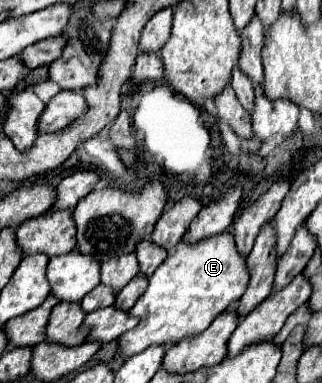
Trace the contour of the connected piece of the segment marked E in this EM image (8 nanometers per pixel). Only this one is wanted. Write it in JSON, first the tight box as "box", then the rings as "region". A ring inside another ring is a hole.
{"box":[118,231,250,357],"region":[[[224,231],[220,235],[210,235],[208,239],[200,239],[196,243],[186,243],[182,239],[176,245],[174,253],[170,253],[166,257],[166,261],[154,271],[154,275],[150,277],[148,289],[136,301],[136,305],[130,309],[130,315],[140,317],[140,323],[120,337],[118,353],[124,357],[132,357],[150,345],[166,345],[166,343],[172,345],[184,337],[202,333],[224,309],[228,309],[234,303],[234,299],[238,301],[244,295],[244,291],[248,287],[248,279],[250,279],[250,275],[248,275],[248,267],[246,267],[246,257],[238,253],[234,235],[230,231]]]}

